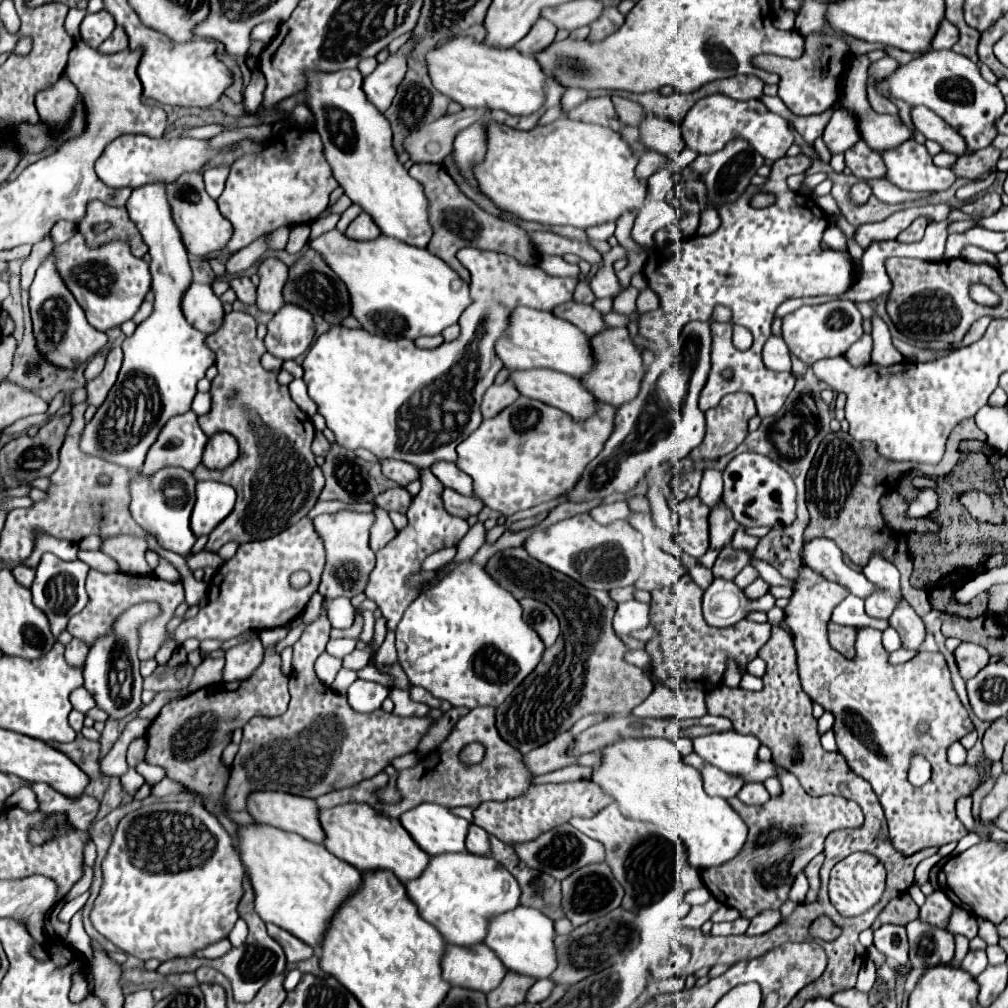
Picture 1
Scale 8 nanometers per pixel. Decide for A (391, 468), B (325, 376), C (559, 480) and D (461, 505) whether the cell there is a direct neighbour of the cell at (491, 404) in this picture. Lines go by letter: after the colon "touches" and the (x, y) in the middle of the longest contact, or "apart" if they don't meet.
A: apart
B: touches (482, 400)
C: touches (503, 409)
D: apart

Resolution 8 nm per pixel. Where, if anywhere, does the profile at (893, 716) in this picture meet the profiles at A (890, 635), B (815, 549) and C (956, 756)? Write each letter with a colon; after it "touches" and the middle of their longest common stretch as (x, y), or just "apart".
A: touches (882, 643)
B: touches (828, 578)
C: touches (948, 760)

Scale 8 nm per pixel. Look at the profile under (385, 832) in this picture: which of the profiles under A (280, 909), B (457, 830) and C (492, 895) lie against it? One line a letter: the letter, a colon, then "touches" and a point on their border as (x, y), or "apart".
A: touches (340, 858)
B: touches (412, 838)
C: touches (420, 874)

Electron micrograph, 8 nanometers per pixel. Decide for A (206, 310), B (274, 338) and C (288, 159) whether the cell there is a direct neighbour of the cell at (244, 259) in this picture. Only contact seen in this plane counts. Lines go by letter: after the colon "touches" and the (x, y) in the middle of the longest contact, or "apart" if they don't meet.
A: apart
B: apart
C: touches (249, 243)

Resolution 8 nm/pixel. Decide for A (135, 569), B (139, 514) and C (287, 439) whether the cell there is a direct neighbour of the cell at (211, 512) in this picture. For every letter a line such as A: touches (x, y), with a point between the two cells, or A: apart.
A: apart
B: touches (192, 510)
C: touches (228, 485)

